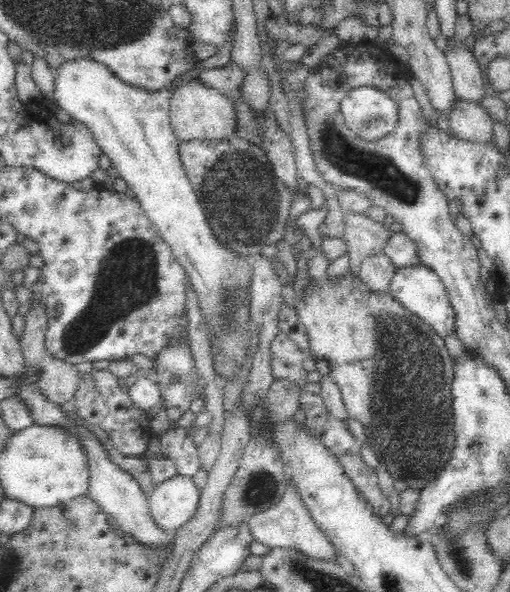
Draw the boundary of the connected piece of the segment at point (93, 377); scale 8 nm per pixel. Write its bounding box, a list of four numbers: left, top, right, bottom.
[72,368,152,456]

